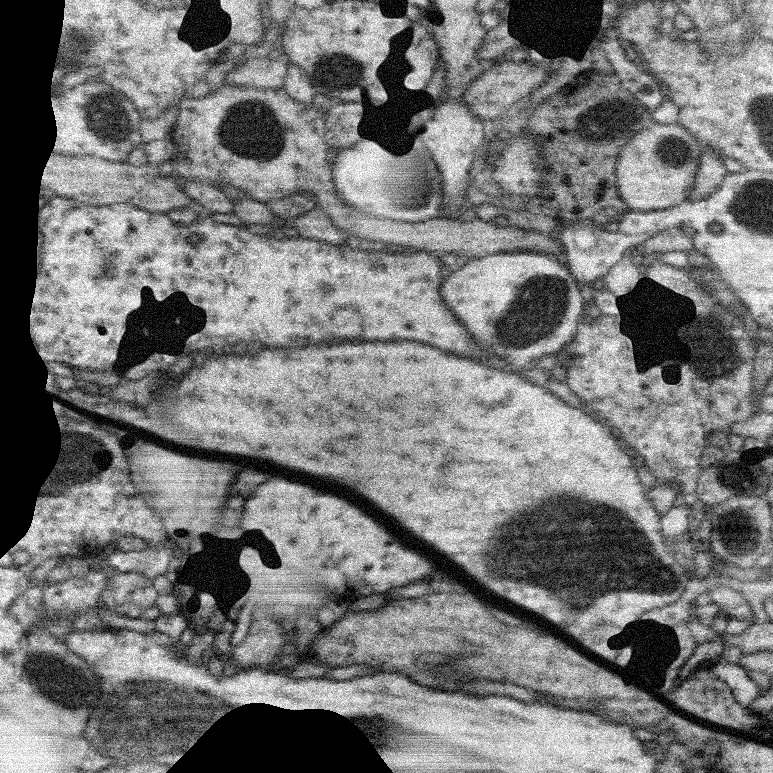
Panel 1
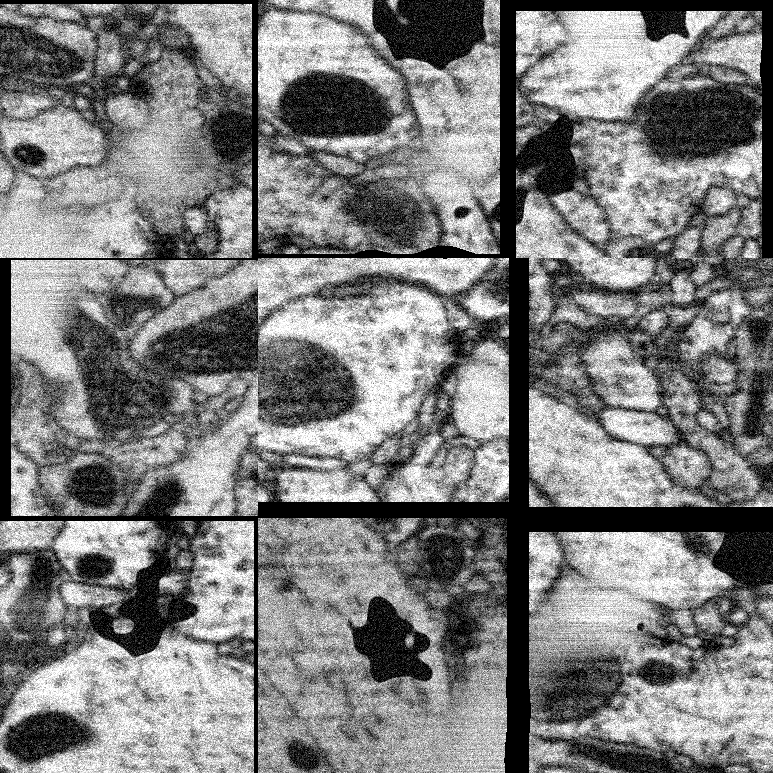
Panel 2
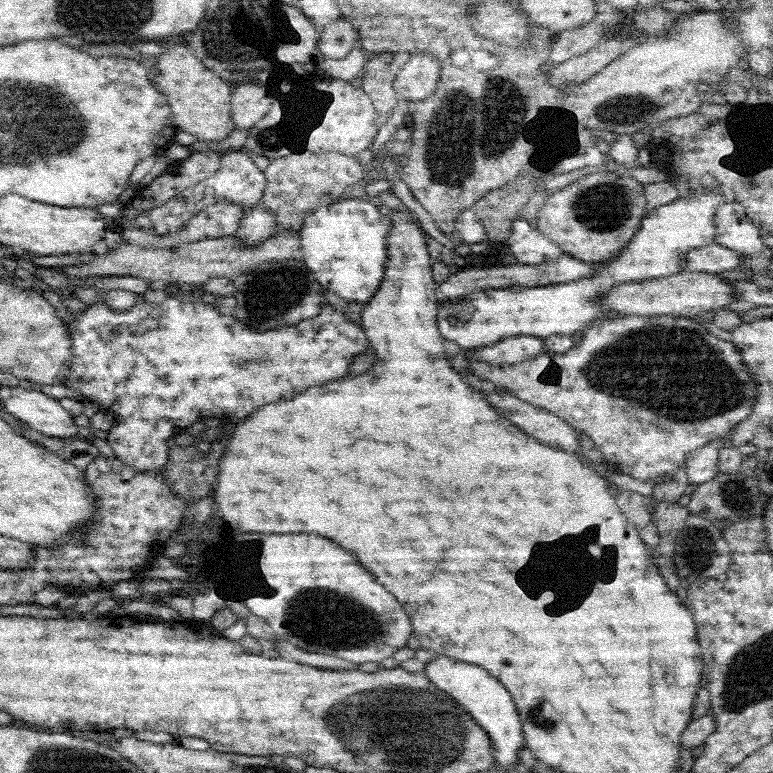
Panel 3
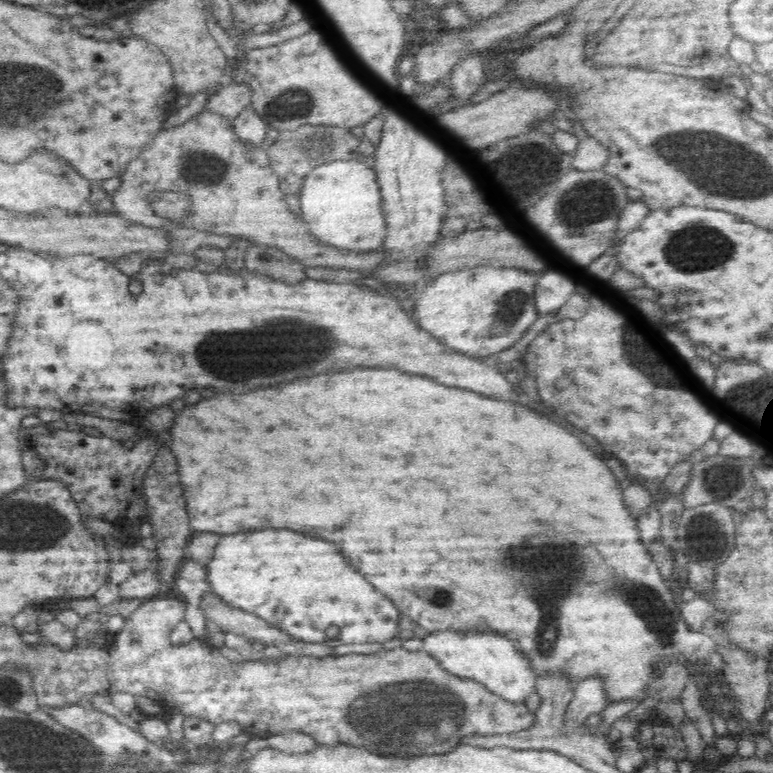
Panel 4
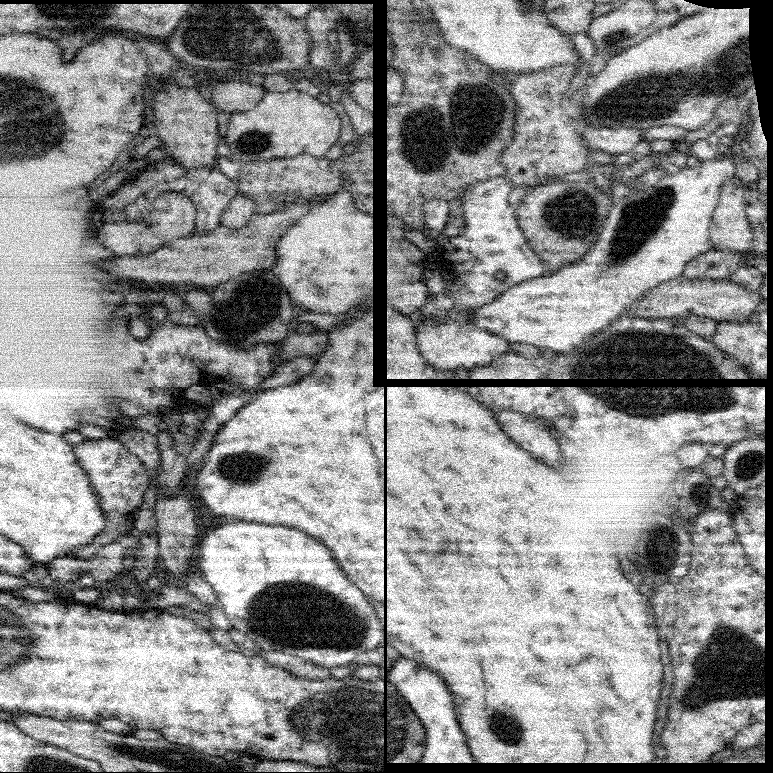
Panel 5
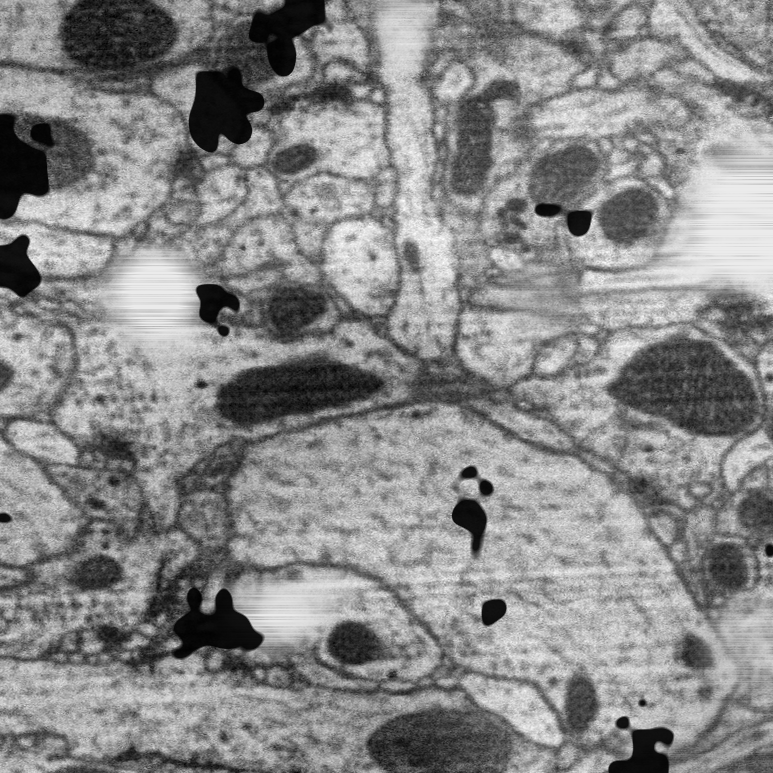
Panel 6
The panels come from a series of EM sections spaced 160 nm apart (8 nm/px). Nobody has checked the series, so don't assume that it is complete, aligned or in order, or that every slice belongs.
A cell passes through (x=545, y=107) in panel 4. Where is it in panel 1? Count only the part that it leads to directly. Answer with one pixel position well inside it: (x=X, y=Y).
(x=485, y=98)

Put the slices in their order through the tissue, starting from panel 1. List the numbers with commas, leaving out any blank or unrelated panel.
1, 4, 6, 3, 5, 2

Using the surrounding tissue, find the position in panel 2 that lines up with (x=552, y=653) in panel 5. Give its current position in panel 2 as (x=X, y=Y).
(x=332, y=661)

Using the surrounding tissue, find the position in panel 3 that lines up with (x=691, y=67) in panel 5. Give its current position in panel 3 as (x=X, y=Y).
(x=713, y=66)

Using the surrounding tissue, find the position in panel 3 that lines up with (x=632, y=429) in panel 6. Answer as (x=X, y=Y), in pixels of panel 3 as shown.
(x=601, y=410)

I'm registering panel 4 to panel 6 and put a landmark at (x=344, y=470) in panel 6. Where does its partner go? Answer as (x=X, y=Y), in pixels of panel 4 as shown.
(x=318, y=436)

